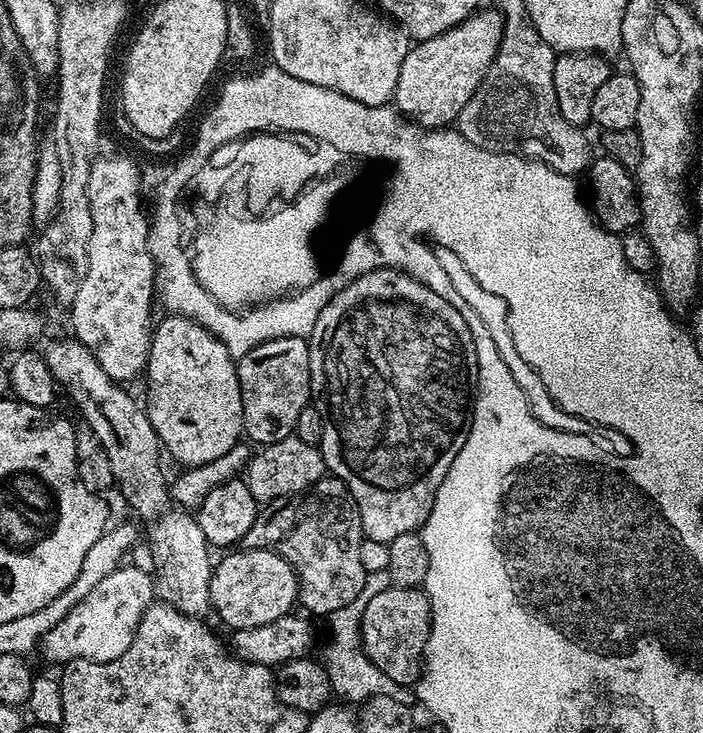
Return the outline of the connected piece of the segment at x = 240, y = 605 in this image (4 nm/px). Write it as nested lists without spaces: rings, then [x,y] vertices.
[[[250,548],[232,550],[225,556],[228,557],[212,569],[209,602],[211,611],[216,611],[221,622],[229,624],[229,629],[266,626],[266,622],[274,622],[293,611],[292,603],[295,605],[298,600],[296,576],[275,551]]]

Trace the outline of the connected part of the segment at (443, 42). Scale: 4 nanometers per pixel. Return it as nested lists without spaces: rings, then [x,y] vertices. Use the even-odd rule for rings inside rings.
[[[488,6],[483,10],[456,24],[450,30],[438,34],[429,40],[413,43],[409,47],[406,58],[402,62],[402,70],[398,74],[394,107],[402,116],[416,121],[422,128],[448,128],[455,125],[456,119],[462,114],[466,102],[470,102],[481,84],[492,71],[492,63],[500,53],[500,43],[504,37],[504,16],[495,7]]]

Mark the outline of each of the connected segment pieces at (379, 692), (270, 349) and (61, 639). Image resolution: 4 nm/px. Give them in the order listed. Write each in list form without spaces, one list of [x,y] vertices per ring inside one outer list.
[[[387,570],[369,571],[364,578],[362,594],[358,594],[358,598],[354,598],[354,602],[350,602],[350,606],[342,606],[342,610],[333,612],[331,616],[327,617],[328,657],[323,657],[322,663],[328,669],[332,691],[337,697],[341,696],[344,699],[341,701],[359,706],[375,696],[385,696],[409,706],[417,703],[417,693],[409,685],[394,682],[394,678],[386,678],[386,674],[382,674],[382,670],[378,670],[378,666],[374,666],[374,662],[370,662],[370,658],[364,653],[363,644],[360,643],[360,623],[366,606],[370,606],[370,598],[374,598],[374,594],[391,587],[392,579]]]
[[[303,336],[267,340],[238,361],[236,373],[242,394],[242,414],[247,439],[253,445],[256,443],[256,446],[263,446],[282,442],[293,435],[298,414],[309,407],[308,395],[313,395],[314,392],[308,340]]]
[[[120,566],[99,582],[94,590],[43,636],[42,650],[52,664],[67,666],[73,662],[90,660],[94,664],[118,659],[130,646],[136,628],[148,607],[154,603],[153,577],[131,566]]]

